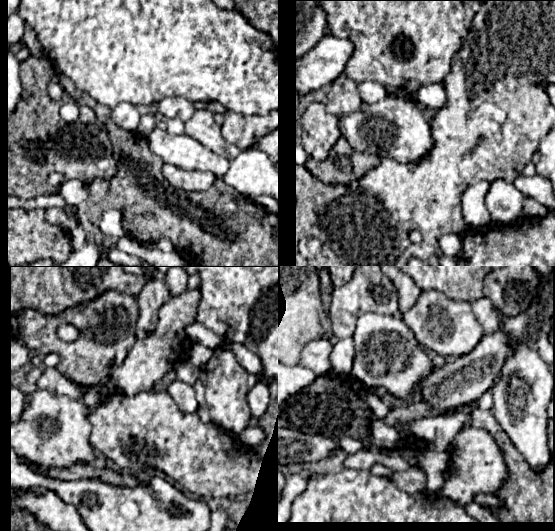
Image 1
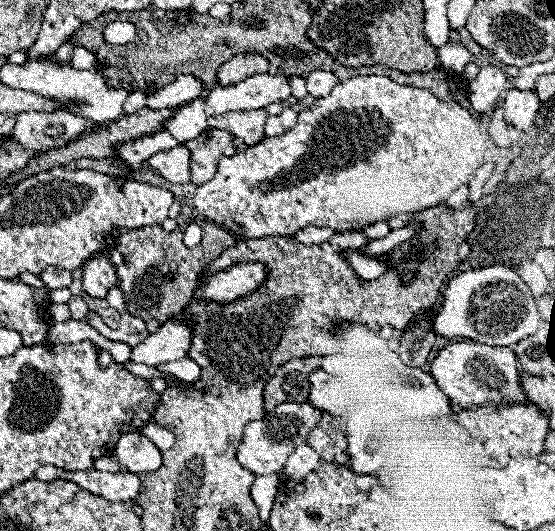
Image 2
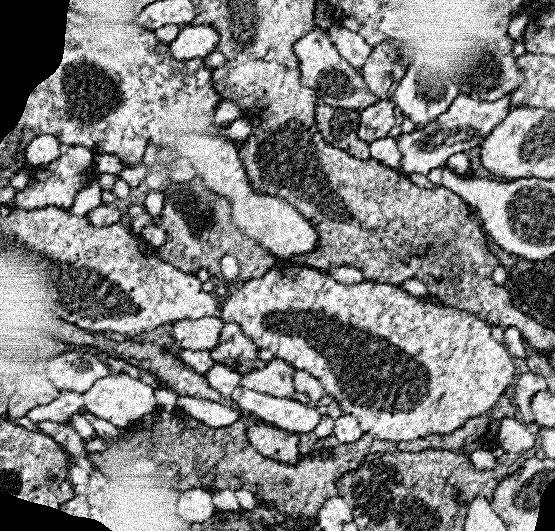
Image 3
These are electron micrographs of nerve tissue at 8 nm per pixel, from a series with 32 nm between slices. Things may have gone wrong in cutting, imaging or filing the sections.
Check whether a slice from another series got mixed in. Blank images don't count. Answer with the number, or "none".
none

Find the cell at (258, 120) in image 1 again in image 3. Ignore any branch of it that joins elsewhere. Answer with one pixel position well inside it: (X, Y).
(236, 350)

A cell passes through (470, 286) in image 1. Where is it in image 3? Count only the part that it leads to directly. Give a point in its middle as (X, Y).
(547, 83)

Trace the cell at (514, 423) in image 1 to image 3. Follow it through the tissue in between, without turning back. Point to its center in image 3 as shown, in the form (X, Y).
(468, 122)

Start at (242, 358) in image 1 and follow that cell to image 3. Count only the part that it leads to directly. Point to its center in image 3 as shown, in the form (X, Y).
(43, 148)

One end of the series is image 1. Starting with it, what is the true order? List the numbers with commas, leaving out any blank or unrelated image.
1, 2, 3

